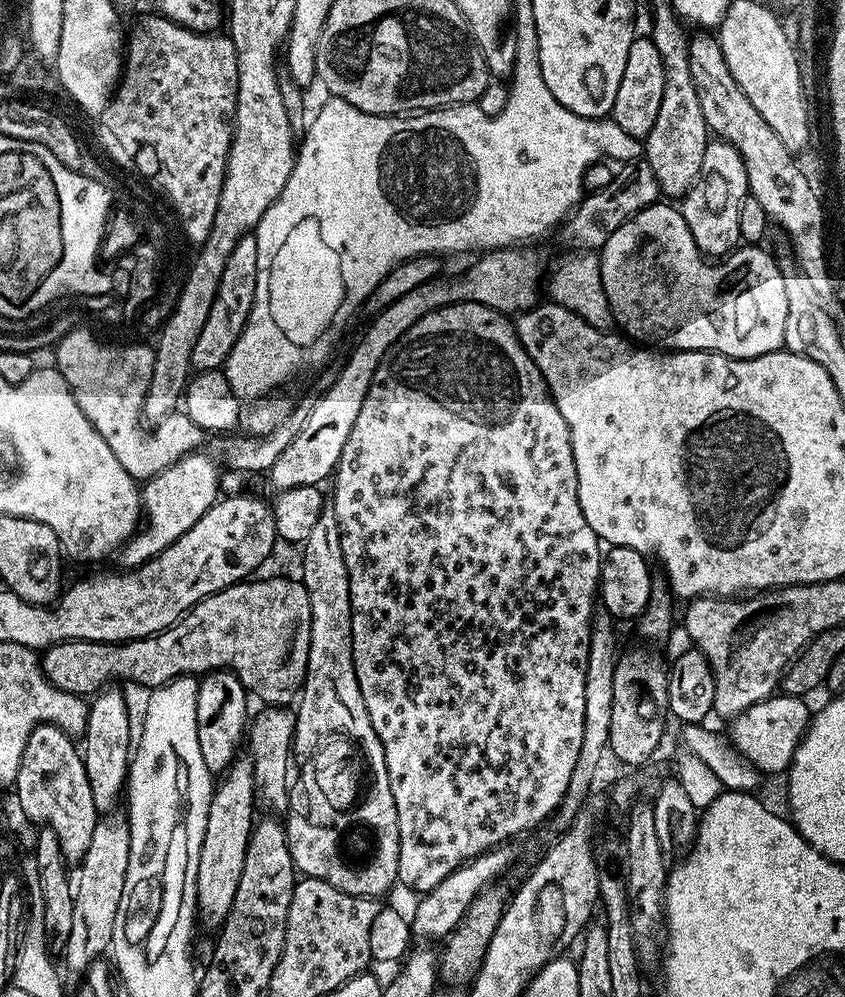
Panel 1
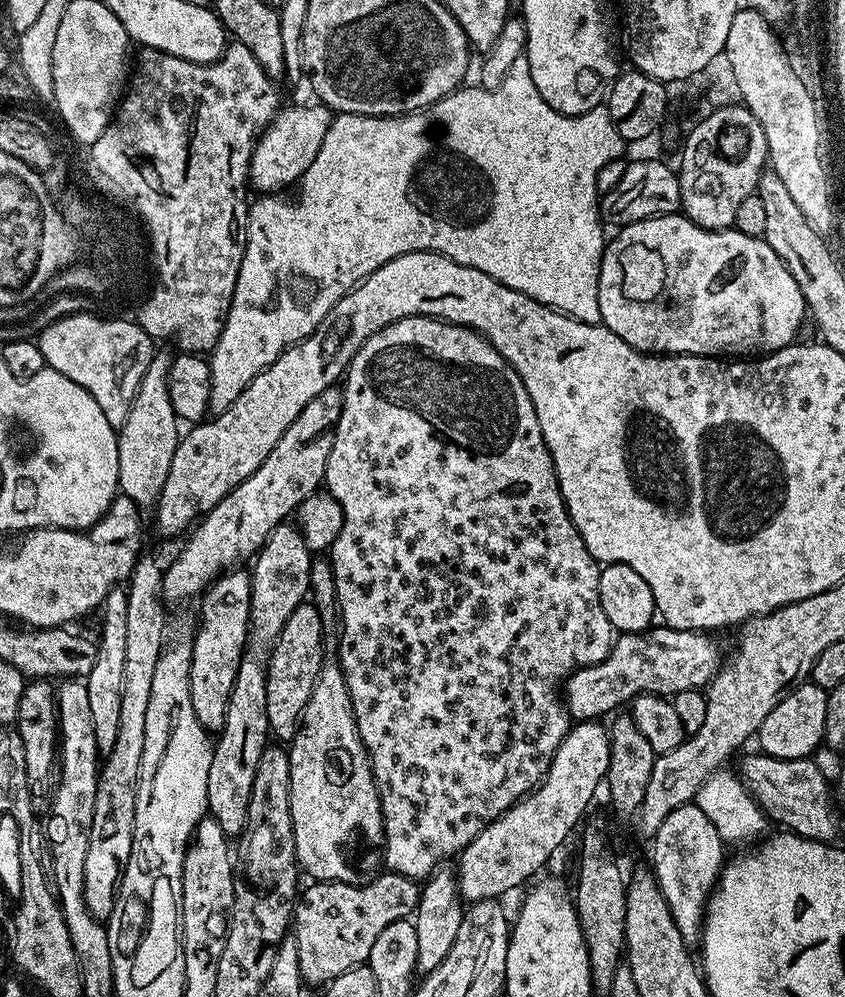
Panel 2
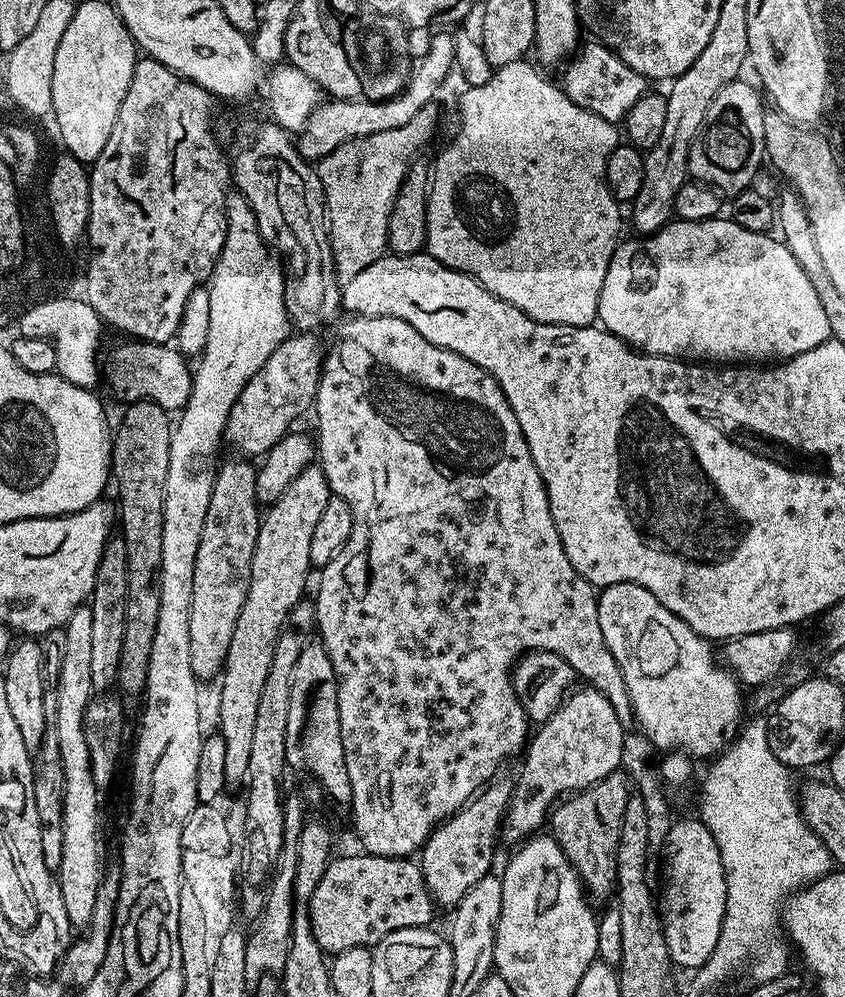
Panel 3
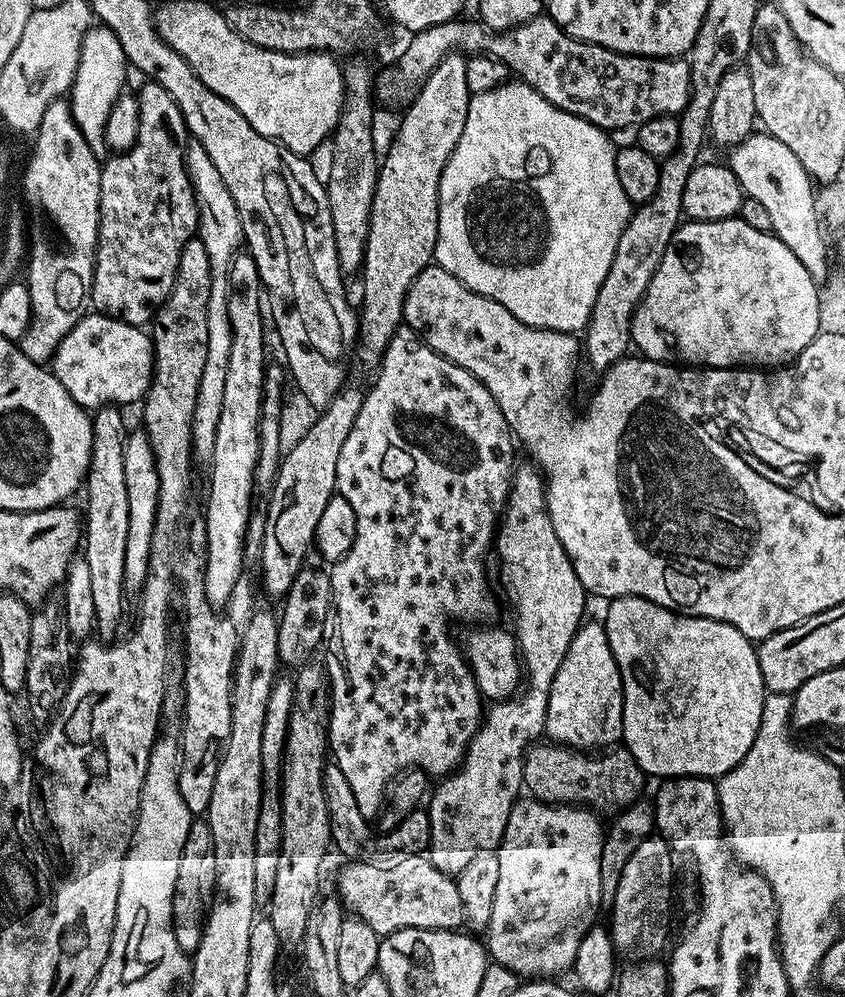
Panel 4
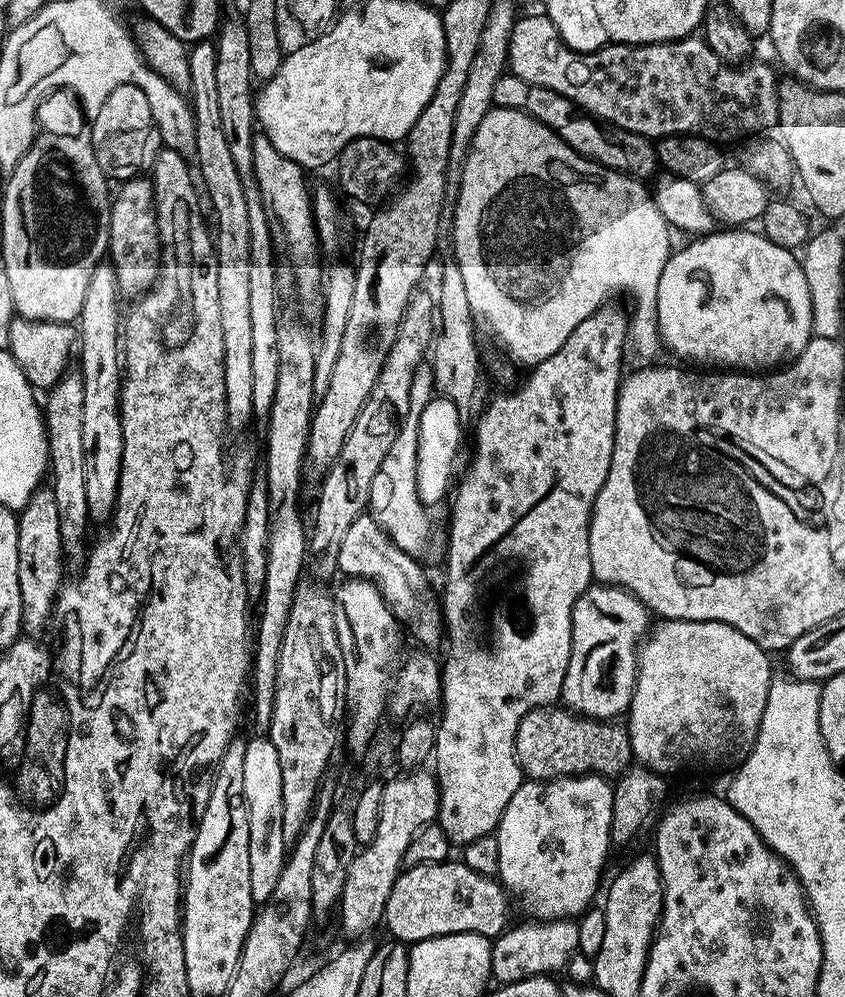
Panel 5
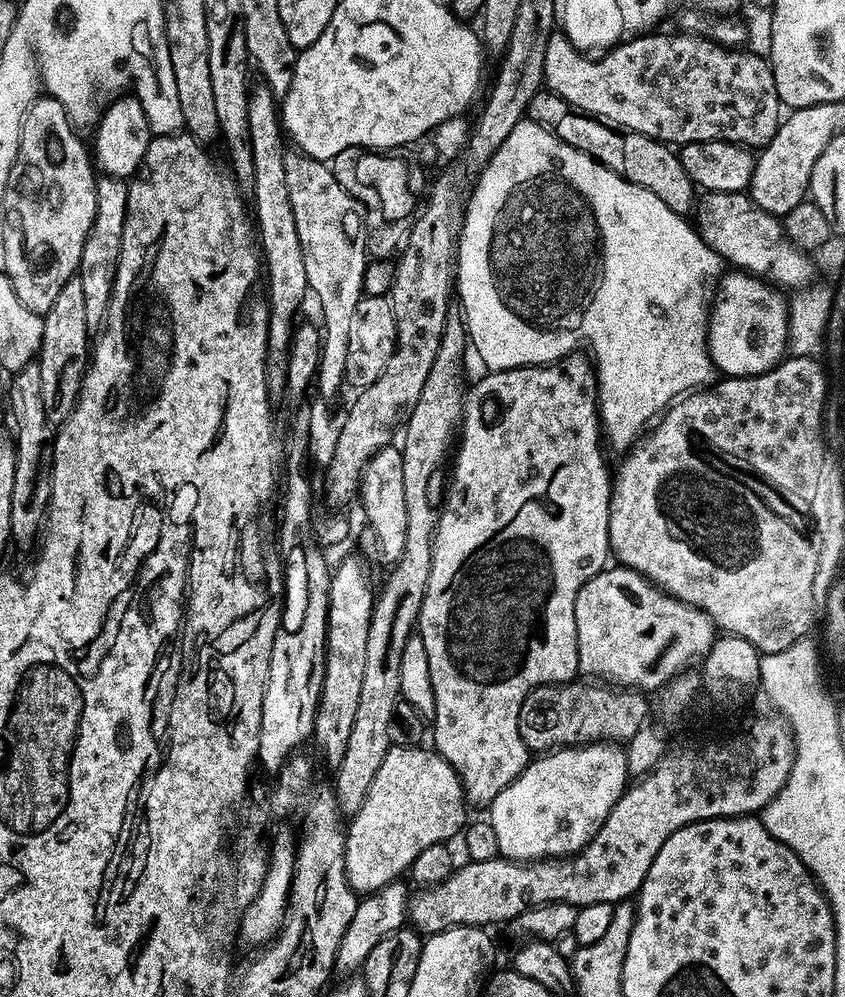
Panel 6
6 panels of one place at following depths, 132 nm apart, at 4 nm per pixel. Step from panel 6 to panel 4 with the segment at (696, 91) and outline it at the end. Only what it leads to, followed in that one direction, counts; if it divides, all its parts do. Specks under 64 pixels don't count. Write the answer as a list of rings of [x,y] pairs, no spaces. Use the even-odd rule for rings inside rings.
[[[541,14],[535,16],[526,24],[519,24],[505,32],[489,32],[484,25],[475,19],[464,20],[457,18],[447,20],[438,26],[430,26],[426,30],[413,35],[410,46],[406,52],[395,61],[393,68],[379,73],[378,96],[384,100],[404,100],[421,88],[430,78],[434,66],[442,62],[451,52],[461,54],[484,53],[498,58],[508,67],[509,73],[517,81],[530,85],[546,102],[558,106],[575,116],[581,116],[605,130],[612,128],[635,129],[644,120],[658,118],[659,116],[679,117],[680,112],[688,104],[692,93],[692,65],[684,58],[665,58],[662,56],[628,56],[625,52],[615,52],[597,44],[589,44],[586,40],[576,40],[568,36],[564,29],[552,20],[551,16]]]

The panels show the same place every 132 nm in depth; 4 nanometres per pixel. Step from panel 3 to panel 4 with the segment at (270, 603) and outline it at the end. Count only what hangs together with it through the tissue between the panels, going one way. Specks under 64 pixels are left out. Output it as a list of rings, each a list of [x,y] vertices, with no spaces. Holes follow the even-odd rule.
[[[352,382],[345,383],[339,394],[319,413],[320,416],[304,432],[304,437],[283,453],[276,479],[270,485],[272,498],[268,502],[268,512],[264,519],[264,540],[258,545],[260,552],[260,580],[270,595],[283,598],[290,590],[290,582],[294,582],[294,574],[302,566],[302,562],[310,555],[316,538],[318,518],[322,518],[322,510],[326,510],[326,502],[336,492],[336,475],[338,474],[338,453],[342,451],[342,442],[346,442],[346,434],[354,426],[358,412],[362,410],[365,389]]]

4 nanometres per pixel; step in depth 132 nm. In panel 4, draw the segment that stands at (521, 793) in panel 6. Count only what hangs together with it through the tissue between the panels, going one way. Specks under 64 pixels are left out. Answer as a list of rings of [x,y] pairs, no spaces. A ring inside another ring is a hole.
[[[531,798],[517,799],[515,806],[510,810],[510,818],[506,822],[506,834],[502,838],[498,854],[498,887],[494,894],[494,914],[490,914],[490,922],[486,929],[486,951],[495,963],[508,968],[519,978],[556,978],[559,972],[567,973],[572,967],[574,958],[578,954],[578,946],[582,938],[597,923],[596,911],[602,908],[600,895],[602,894],[602,842],[605,829],[600,828],[601,817],[597,813],[583,807],[570,804],[543,804],[541,800]]]

